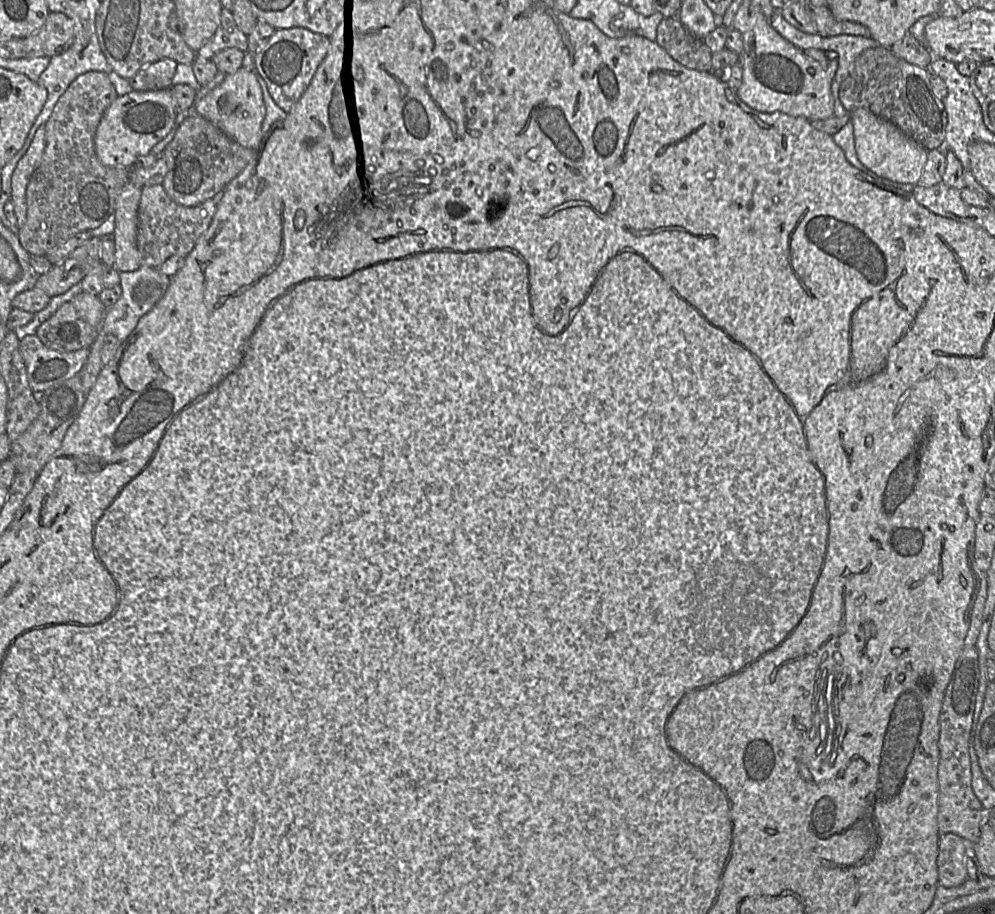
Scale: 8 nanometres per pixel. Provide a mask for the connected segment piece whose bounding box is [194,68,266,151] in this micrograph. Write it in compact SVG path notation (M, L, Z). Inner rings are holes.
M241 68L234 74L226 75L221 84L194 104L194 111L243 147L254 151L259 149L266 109L262 91L251 70Z

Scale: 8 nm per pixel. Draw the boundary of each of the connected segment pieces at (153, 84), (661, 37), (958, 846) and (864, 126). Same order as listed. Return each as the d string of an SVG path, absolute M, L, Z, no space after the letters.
M162 59L138 71L129 83L134 91L169 89L178 63L172 59Z
M663 17L655 41L681 65L698 71L712 71L712 52L703 39L690 33L677 17Z
M955 833L940 835L938 842L938 883L945 887L956 887L969 880L966 867L970 856L970 845Z
M860 107L850 113L855 149L859 161L878 177L901 184L917 185L927 162L928 150L906 135L892 122Z

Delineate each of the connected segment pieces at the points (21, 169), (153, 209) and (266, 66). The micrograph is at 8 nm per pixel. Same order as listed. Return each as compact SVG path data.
M45 124L41 125L27 149L19 160L11 176L11 197L14 213L17 218L17 226L21 229L26 222L27 200L26 190L30 178L40 165L46 146Z
M161 184L141 188L137 217L137 248L142 265L159 268L173 255L186 257L198 238L208 229L215 211L216 204L212 199L194 207L187 207L171 200Z
M304 28L275 30L267 44L253 57L254 67L266 83L273 101L290 112L310 84L329 47L327 36Z

